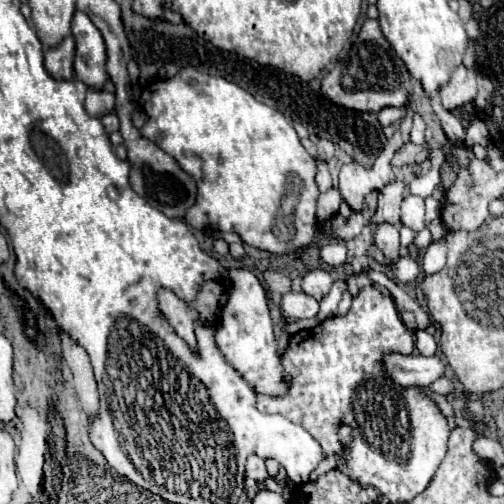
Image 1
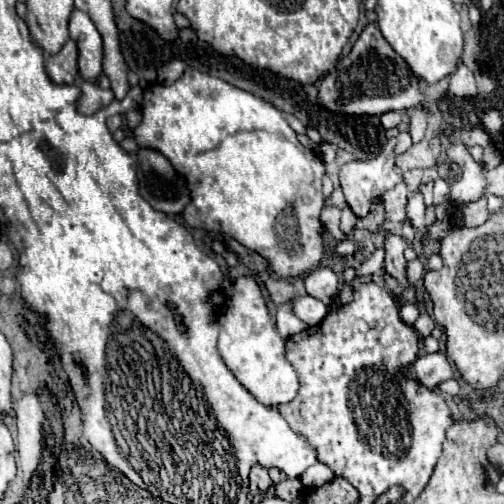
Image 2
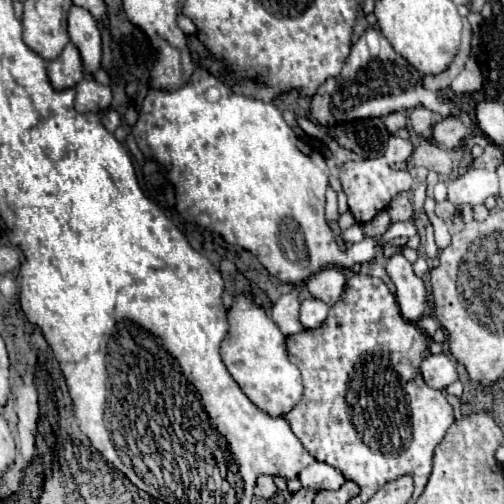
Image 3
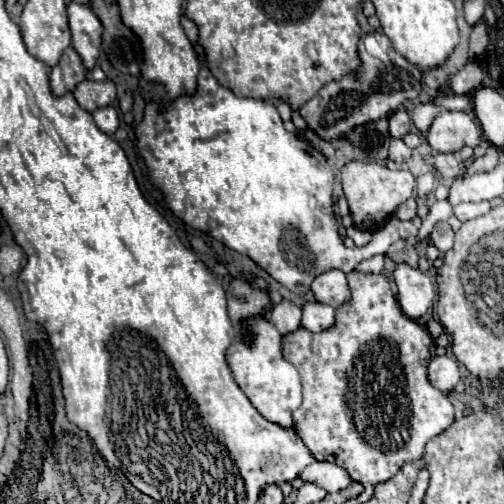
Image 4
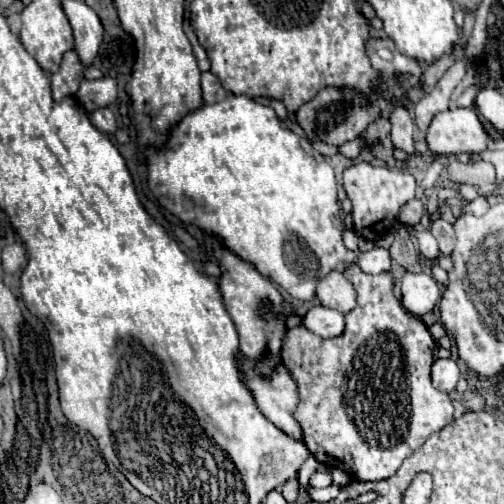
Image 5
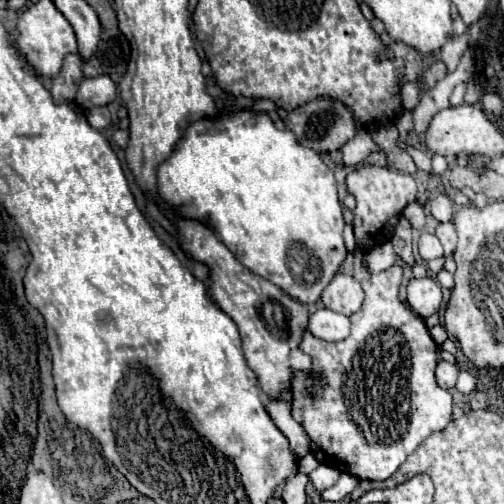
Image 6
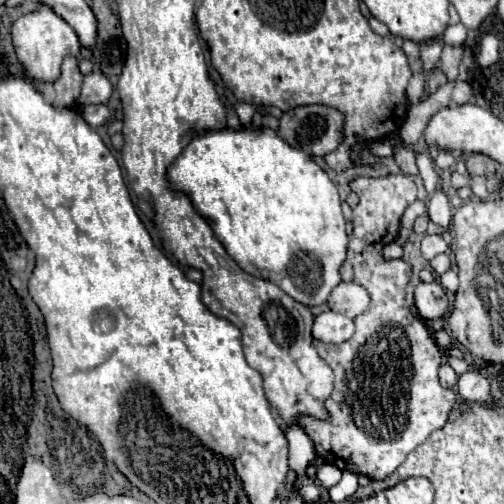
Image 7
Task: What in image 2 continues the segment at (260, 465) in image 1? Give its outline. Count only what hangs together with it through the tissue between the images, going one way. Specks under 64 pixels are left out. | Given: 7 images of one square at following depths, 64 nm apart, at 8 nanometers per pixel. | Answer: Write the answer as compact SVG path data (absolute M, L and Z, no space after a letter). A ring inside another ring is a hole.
M254 464L254 466L252 466L250 480L254 480L262 492L272 486L272 480L270 480L270 476L268 476L268 470L266 470L264 466L260 466L260 464Z

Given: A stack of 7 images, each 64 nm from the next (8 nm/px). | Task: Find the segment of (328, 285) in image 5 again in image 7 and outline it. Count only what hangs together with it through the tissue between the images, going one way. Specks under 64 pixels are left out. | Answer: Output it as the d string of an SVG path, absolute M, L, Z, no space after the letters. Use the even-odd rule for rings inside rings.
M340 282L328 296L328 306L330 310L344 314L348 318L356 318L358 314L362 314L370 304L370 296L368 292L356 284L356 282Z

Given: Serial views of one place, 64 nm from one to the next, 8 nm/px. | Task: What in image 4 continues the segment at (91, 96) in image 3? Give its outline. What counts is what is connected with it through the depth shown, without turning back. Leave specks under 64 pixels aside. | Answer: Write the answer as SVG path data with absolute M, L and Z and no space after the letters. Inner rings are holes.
M84 80L74 88L74 96L76 96L76 102L80 104L80 108L94 112L94 110L110 106L114 102L116 86L110 80L104 80L104 82Z

